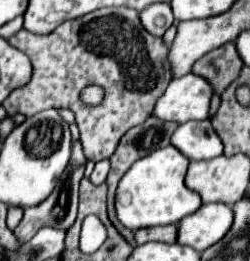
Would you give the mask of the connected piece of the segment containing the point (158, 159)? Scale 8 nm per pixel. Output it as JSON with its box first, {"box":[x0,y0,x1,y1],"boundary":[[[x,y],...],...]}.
{"box":[115,146,201,230],"boundary":[[[173,146],[159,148],[153,154],[137,160],[129,172],[119,180],[115,196],[115,212],[119,222],[129,230],[177,224],[181,218],[193,214],[201,206],[197,192],[185,186],[185,170],[189,160]]]}

